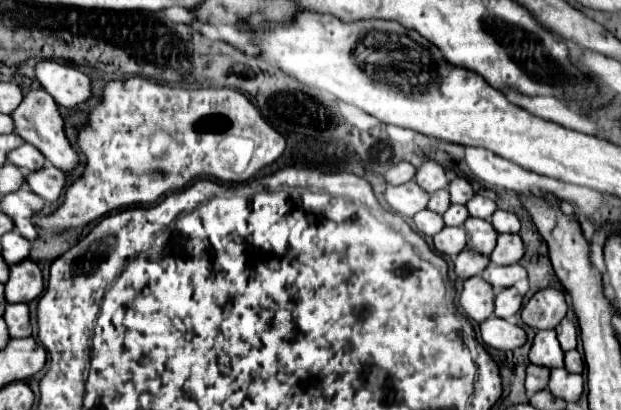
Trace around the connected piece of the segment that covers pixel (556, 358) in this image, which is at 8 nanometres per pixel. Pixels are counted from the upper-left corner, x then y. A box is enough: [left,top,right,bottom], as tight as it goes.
[529,330,563,368]

